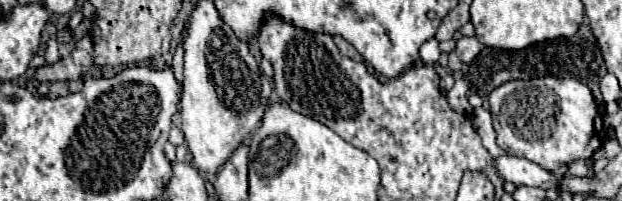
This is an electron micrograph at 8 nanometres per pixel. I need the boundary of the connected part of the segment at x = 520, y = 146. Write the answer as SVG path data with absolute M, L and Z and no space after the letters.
M542 77L500 85L488 95L496 143L510 155L538 163L554 173L560 165L590 159L602 145L602 117L590 87L578 79Z

